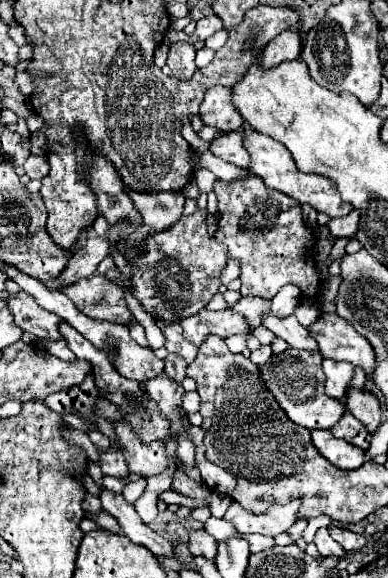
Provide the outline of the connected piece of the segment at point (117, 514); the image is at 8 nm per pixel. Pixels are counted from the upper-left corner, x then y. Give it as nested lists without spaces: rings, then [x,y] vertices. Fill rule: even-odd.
[[[99,485],[99,491],[101,491],[99,499],[101,499],[103,509],[107,513],[111,513],[119,521],[123,533],[133,543],[139,543],[139,545],[147,547],[157,557],[163,555],[163,557],[169,557],[169,559],[177,561],[177,557],[175,557],[175,545],[169,539],[165,539],[159,533],[155,533],[153,529],[149,529],[147,525],[143,525],[143,521],[139,519],[135,507],[131,503],[127,503],[121,493],[113,493],[113,491],[105,489],[103,485]]]

